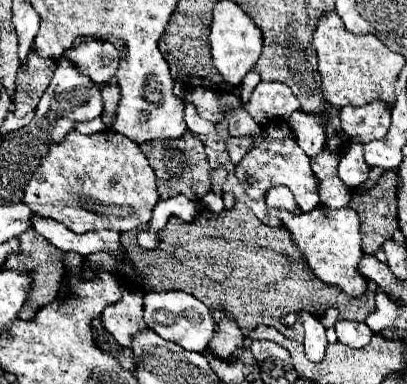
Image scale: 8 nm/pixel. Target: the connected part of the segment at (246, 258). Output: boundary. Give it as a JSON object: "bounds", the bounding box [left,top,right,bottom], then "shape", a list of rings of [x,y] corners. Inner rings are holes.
{"bounds":[88,202,378,342],"shape":[[[236,202],[232,210],[224,210],[220,214],[202,210],[190,224],[172,218],[166,224],[166,230],[156,234],[160,240],[158,246],[174,246],[170,254],[162,248],[140,248],[136,236],[136,230],[122,234],[122,250],[126,250],[128,262],[114,262],[110,254],[90,254],[88,264],[114,272],[130,288],[136,286],[134,270],[142,270],[146,278],[146,292],[182,290],[196,296],[206,306],[208,302],[214,302],[238,322],[244,338],[262,324],[276,328],[286,338],[302,342],[302,322],[296,322],[292,328],[280,324],[280,316],[286,312],[310,312],[312,316],[322,318],[328,308],[336,308],[338,320],[364,322],[366,314],[374,310],[374,294],[378,290],[374,280],[368,280],[368,288],[360,298],[350,298],[340,286],[320,282],[290,234],[282,228],[262,224],[242,202]]]}

